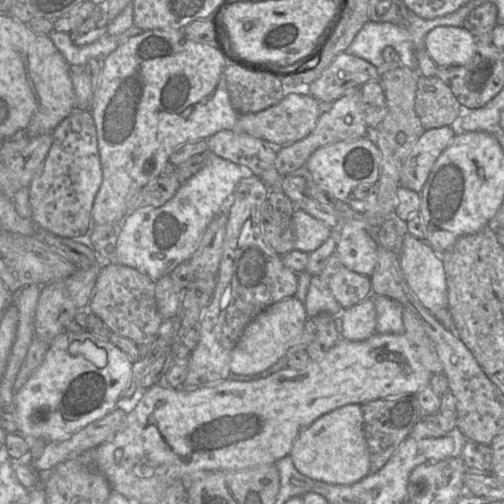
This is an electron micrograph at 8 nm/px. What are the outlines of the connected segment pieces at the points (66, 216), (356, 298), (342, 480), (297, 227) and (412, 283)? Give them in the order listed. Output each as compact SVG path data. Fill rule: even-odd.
M75 107L52 132L49 152L29 186L29 205L34 224L64 238L92 230L91 211L102 183L96 127L89 110Z
M335 252L328 259L319 276L326 283L343 310L372 295L370 277L347 269Z
M348 404L326 413L300 432L289 456L303 475L329 484L351 485L370 473L361 405Z
M295 208L292 215L294 248L308 254L319 248L332 230L305 211Z
M407 233L399 254L408 286L431 313L448 308L447 282L440 254L423 240Z

